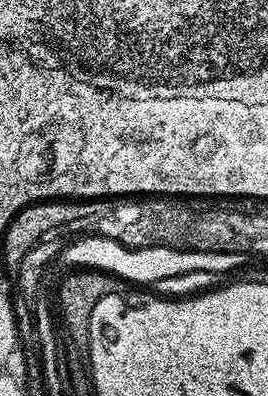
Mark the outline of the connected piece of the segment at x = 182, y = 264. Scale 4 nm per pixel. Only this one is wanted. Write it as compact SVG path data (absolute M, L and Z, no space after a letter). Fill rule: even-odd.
M91 233L88 239L79 239L63 251L63 259L71 269L98 270L114 275L117 279L133 283L155 283L177 276L199 273L227 273L241 268L249 261L248 254L227 251L193 251L165 247L134 247L122 240Z

